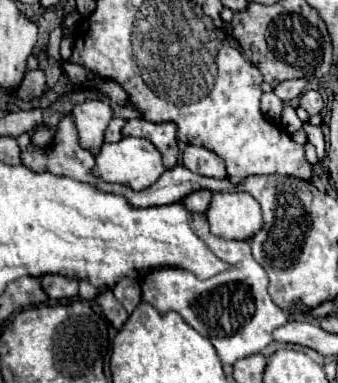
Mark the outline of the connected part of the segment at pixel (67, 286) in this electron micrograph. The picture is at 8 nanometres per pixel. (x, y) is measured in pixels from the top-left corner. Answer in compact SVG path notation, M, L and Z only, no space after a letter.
M44 276L42 286L46 294L52 300L64 300L64 298L76 298L78 296L78 284L80 280L72 280L70 276Z

